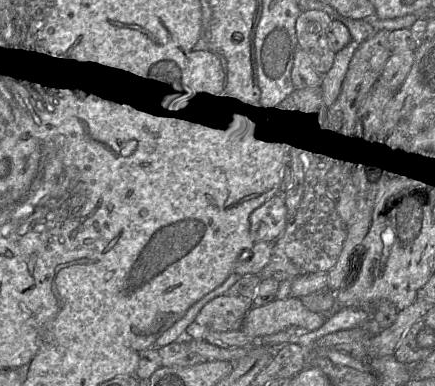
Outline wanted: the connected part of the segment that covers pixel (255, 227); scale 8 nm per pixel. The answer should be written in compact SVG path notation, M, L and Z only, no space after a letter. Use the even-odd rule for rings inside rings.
M278 192L249 217L249 232L253 241L275 242L287 224L285 195Z

